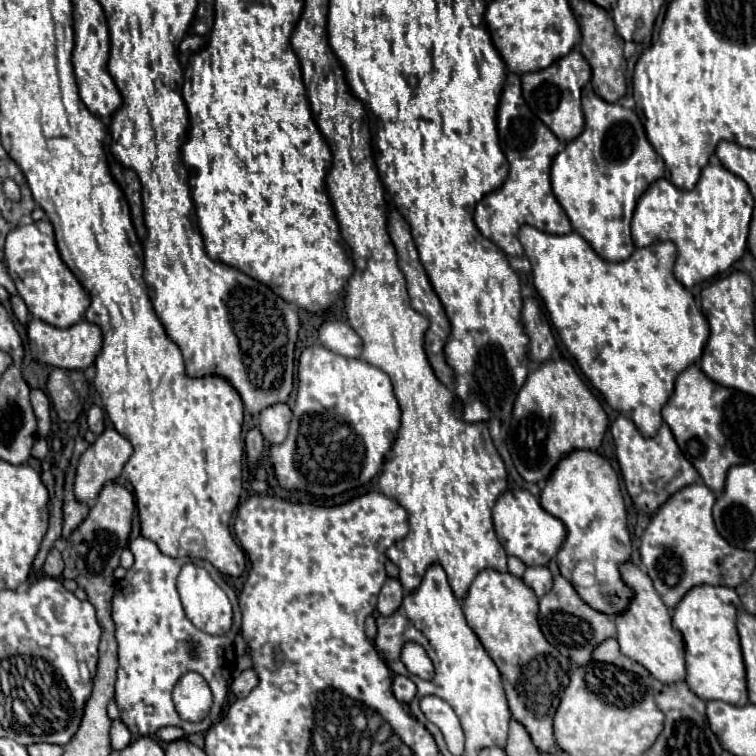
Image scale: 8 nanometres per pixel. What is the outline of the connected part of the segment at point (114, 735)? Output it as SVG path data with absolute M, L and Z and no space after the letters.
M115 720L113 726L111 726L111 744L113 744L113 748L123 750L129 744L129 738L131 738L131 734L129 734L127 726L121 720Z

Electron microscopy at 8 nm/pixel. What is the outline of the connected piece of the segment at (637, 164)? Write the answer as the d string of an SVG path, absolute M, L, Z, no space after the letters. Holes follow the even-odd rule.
M591 86L583 88L585 130L559 152L551 166L553 192L567 212L571 226L597 254L609 262L621 262L635 250L631 240L631 216L639 196L655 180L665 176L665 164L649 144L645 128L633 110L609 104ZM635 186L635 192L629 190Z

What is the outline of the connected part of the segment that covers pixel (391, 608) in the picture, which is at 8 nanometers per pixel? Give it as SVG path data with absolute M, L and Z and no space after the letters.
M387 578L387 582L383 584L383 588L379 592L379 604L377 604L379 614L381 616L395 614L401 606L401 600L403 600L403 588L401 588L399 580Z

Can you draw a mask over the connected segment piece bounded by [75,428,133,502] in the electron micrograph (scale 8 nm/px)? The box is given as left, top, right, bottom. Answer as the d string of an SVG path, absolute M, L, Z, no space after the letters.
M105 428L79 458L75 476L77 500L91 502L105 482L111 482L121 474L131 454L133 448L121 434L115 428Z

